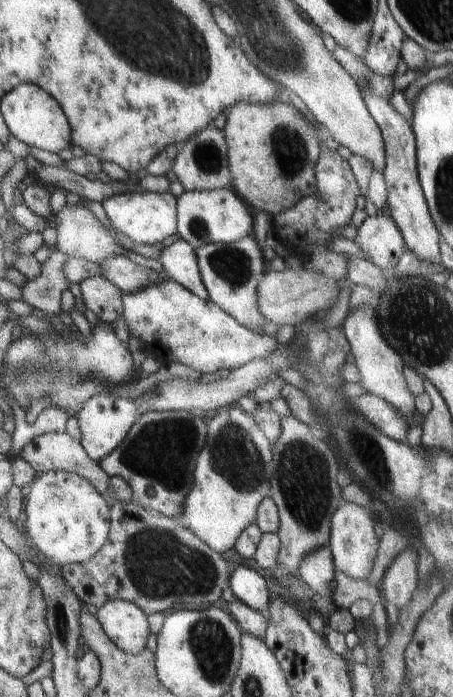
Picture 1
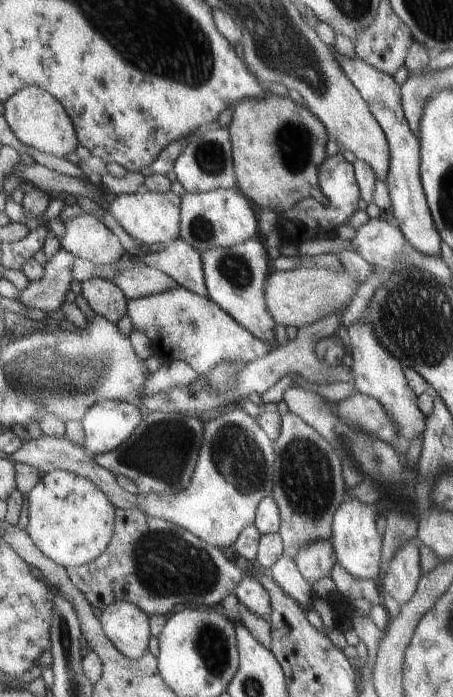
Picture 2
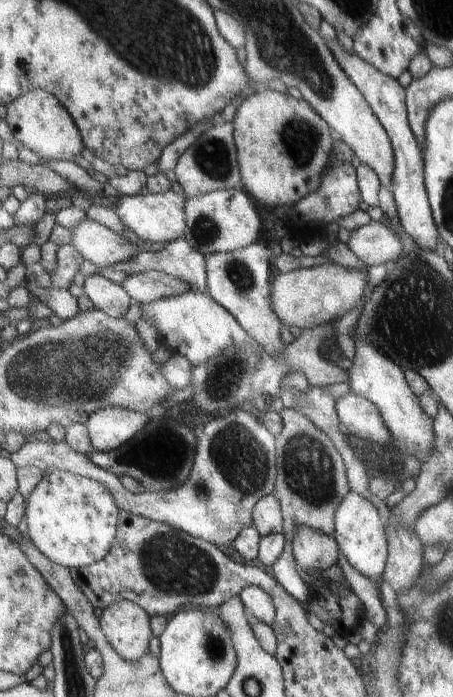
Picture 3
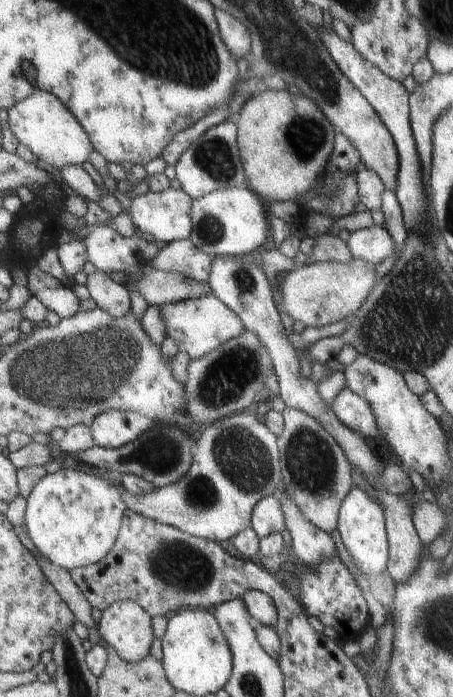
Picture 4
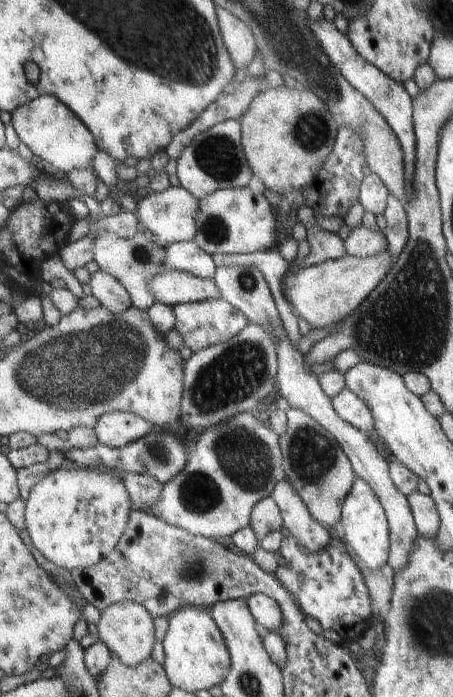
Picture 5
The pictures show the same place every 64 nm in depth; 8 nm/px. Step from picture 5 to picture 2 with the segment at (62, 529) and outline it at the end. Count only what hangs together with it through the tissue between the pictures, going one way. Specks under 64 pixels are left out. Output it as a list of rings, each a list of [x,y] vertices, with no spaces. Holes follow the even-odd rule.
[[[54,470],[39,479],[37,486],[29,492],[27,498],[28,524],[25,528],[26,531],[43,554],[65,568],[85,566],[91,564],[93,560],[101,558],[105,554],[105,550],[112,544],[113,537],[116,536],[117,507],[114,506],[108,495],[88,478],[66,470]]]

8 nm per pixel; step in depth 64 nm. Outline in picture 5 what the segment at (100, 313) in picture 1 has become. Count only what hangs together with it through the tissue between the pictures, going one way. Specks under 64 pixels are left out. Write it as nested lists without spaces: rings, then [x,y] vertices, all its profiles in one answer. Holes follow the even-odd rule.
[[[98,270],[90,278],[89,285],[102,307],[107,308],[112,314],[124,314],[134,307],[125,286],[107,272]]]

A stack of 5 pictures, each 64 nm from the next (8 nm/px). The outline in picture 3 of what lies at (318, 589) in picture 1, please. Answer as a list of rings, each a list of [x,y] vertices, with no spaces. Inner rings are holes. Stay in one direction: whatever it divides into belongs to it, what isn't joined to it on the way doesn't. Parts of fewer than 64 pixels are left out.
[[[309,526],[299,528],[294,536],[294,557],[301,570],[322,572],[339,562],[340,546],[334,538]]]

